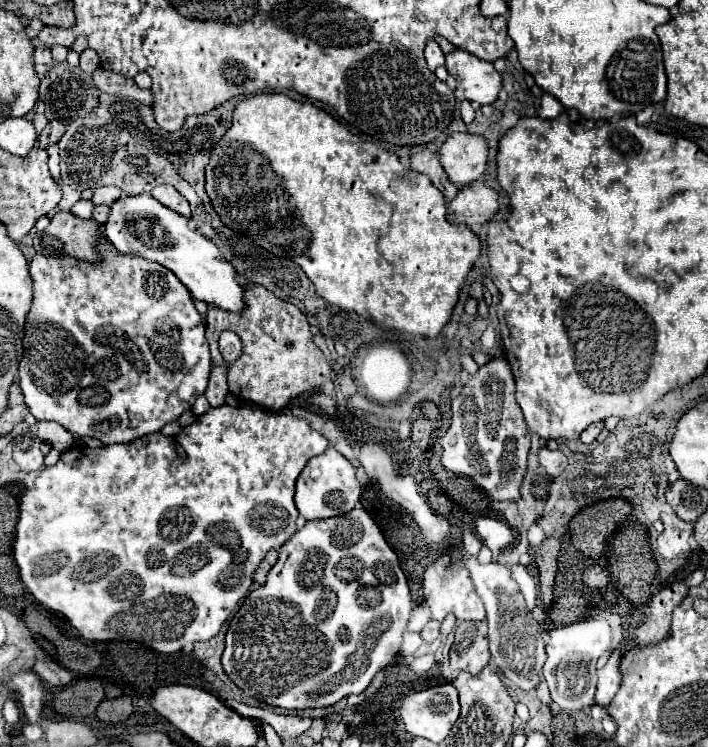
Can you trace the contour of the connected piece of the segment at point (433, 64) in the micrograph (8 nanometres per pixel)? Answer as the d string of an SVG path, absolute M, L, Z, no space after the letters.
M432 39L426 43L426 49L424 49L424 57L426 57L426 63L428 63L430 71L434 71L436 67L444 65L444 53L442 53L440 45L438 45L436 41L432 41Z

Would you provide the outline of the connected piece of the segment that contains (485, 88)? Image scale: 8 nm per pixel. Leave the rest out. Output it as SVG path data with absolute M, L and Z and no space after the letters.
M452 49L446 55L446 69L464 91L464 97L478 105L494 103L502 89L502 77L494 65L462 49Z

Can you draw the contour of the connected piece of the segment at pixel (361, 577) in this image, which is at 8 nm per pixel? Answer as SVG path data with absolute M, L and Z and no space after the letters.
M356 507L356 509L352 509L344 515L338 515L338 517L328 517L328 519L322 519L322 521L306 521L306 525L300 531L296 531L294 537L290 537L282 545L280 561L268 573L266 583L248 595L248 599L240 607L238 615L230 621L228 633L226 633L226 649L224 649L224 655L222 655L222 665L224 665L224 671L228 673L228 677L246 695L256 697L262 703L268 703L268 705L274 705L274 707L284 707L284 709L328 707L328 705L334 705L336 701L340 701L342 697L348 697L352 693L362 693L370 685L372 677L380 669L390 665L390 661L396 657L396 653L400 649L402 635L406 631L410 613L412 613L412 595L410 595L408 579L406 579L406 575L400 567L398 555L388 545L382 529L376 525L372 515L364 507Z

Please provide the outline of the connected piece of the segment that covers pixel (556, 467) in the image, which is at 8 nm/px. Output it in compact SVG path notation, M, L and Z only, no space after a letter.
M542 447L540 453L538 453L538 459L540 459L542 467L548 471L550 477L558 477L560 471L566 469L566 455L560 449L552 451L548 447Z

